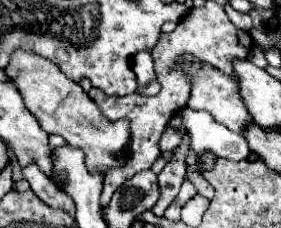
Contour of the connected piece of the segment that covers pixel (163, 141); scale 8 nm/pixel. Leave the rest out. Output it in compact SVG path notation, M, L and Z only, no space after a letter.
M170 126L164 130L164 136L160 138L160 152L170 152L170 150L174 150L176 146L180 144L180 134L178 132L174 132Z

